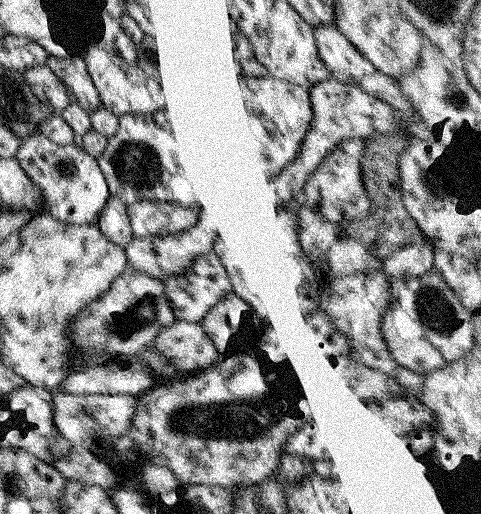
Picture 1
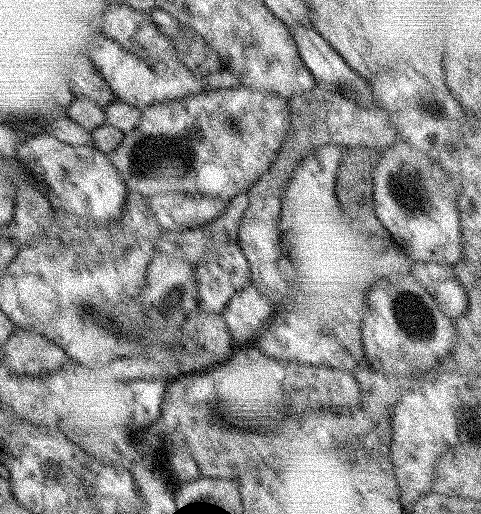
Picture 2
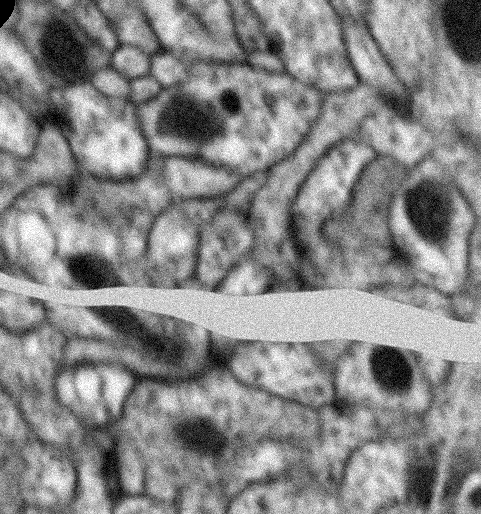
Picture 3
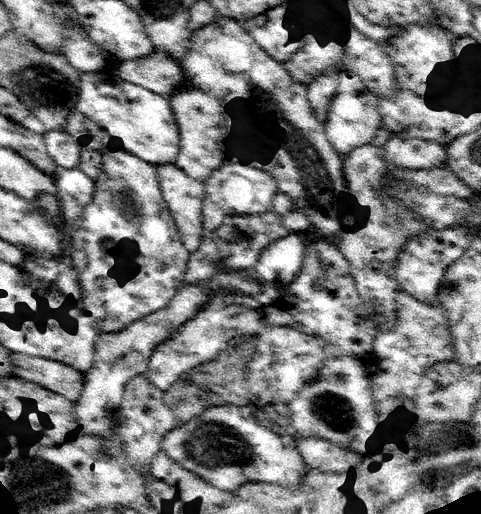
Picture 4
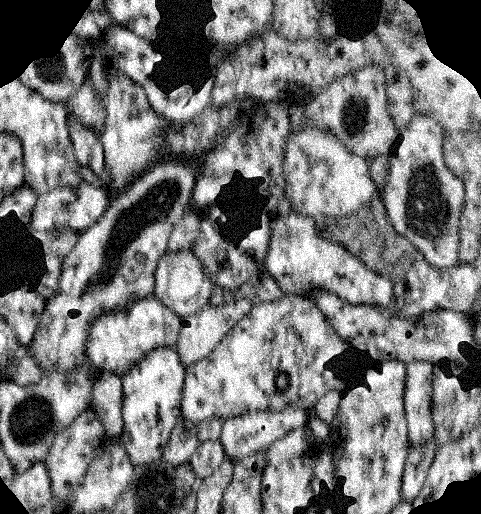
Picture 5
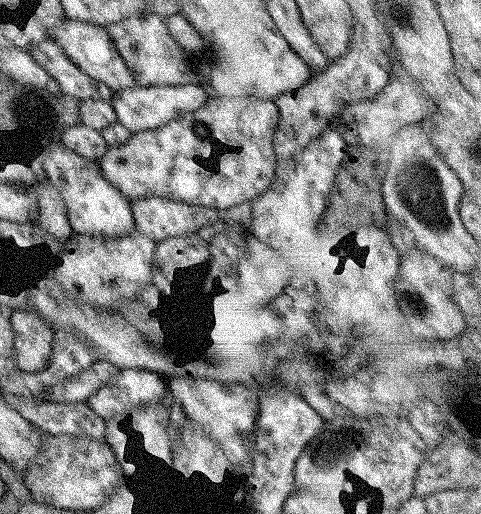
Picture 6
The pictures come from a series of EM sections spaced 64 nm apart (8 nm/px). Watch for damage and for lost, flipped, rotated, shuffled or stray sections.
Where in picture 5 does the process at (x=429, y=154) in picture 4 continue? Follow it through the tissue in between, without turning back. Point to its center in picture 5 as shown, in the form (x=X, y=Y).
(x=86, y=144)

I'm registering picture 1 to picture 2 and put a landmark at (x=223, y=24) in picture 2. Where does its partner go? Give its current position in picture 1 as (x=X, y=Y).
(x=251, y=13)

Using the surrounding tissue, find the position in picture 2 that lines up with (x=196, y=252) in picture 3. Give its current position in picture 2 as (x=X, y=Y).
(x=197, y=279)

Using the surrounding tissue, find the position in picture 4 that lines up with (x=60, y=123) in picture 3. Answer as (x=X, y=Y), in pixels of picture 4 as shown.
(x=115, y=77)

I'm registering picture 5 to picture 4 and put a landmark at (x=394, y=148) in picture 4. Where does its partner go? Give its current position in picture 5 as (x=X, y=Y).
(x=83, y=153)

